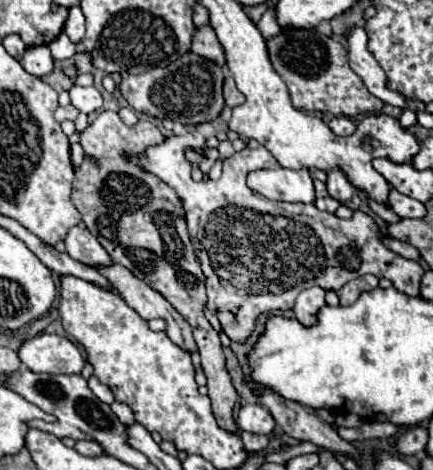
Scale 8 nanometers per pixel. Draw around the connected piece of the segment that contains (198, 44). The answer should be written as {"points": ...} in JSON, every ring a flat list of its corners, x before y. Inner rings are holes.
{"points":[[198,26,192,36,190,50,198,56,208,56,208,60,216,60,216,64,224,66,224,52,220,52,220,42,210,26]]}

